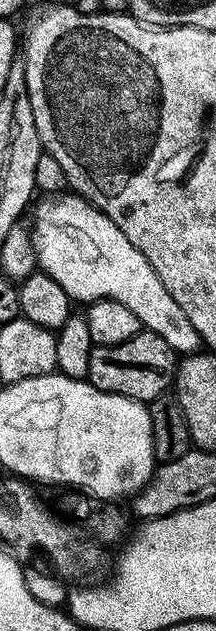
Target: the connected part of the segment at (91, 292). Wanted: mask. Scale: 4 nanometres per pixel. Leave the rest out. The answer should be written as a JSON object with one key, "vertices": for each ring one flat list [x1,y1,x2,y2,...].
{"vertices":[[74,194,44,200,47,201,40,206,39,217,35,224,33,222,38,267,53,278,72,301,116,300,137,314,146,331,161,334,176,354,200,351,199,335,193,330,193,322,185,318,185,310,173,302,145,254,125,238,123,231,101,209]]}

